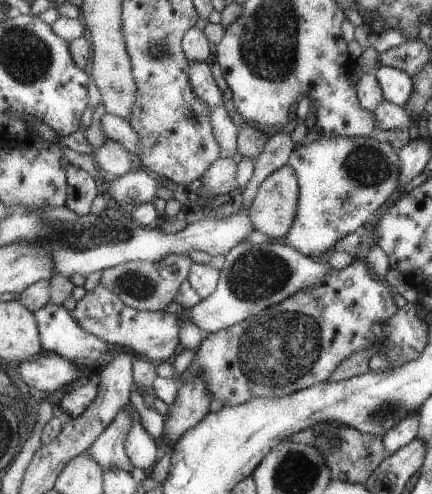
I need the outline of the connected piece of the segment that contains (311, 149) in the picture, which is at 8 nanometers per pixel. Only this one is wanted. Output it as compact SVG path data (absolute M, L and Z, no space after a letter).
M321 136L306 146L297 146L291 151L286 164L296 171L296 177L299 179L299 197L296 216L284 235L283 244L311 258L329 250L346 234L361 230L365 221L380 209L392 190L397 188L400 174L399 151L387 141L377 141L374 137Z

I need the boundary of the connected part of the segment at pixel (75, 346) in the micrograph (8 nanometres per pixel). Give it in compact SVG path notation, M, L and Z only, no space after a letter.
M49 302L36 312L36 317L39 322L42 346L47 351L63 355L76 362L89 361L95 367L104 364L119 350L110 342L101 340L98 336L83 330L65 306Z

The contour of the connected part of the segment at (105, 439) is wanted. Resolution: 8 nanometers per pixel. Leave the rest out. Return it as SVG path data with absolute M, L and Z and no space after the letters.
M129 401L121 407L115 420L99 435L89 451L91 456L101 463L104 472L119 467L131 472L132 464L124 451L124 440L132 425L132 405Z

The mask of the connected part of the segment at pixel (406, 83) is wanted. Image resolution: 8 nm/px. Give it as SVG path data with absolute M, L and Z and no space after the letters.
M380 66L375 74L385 101L397 106L403 106L404 102L412 94L412 77L405 71L393 67Z

